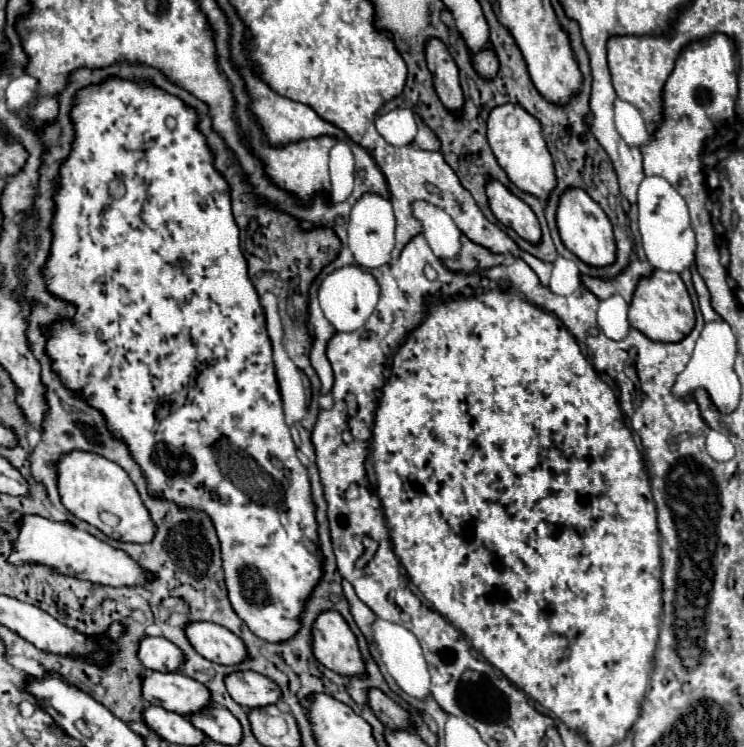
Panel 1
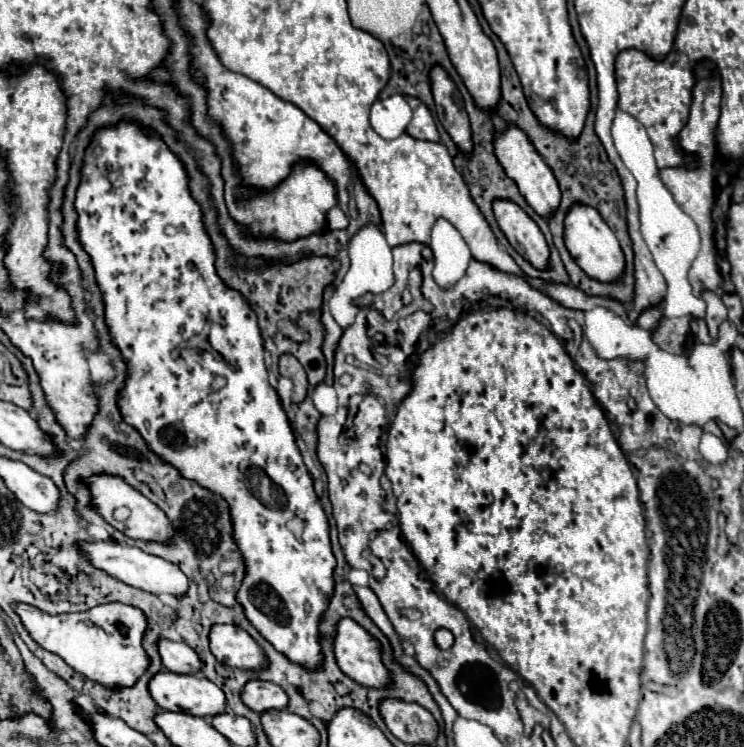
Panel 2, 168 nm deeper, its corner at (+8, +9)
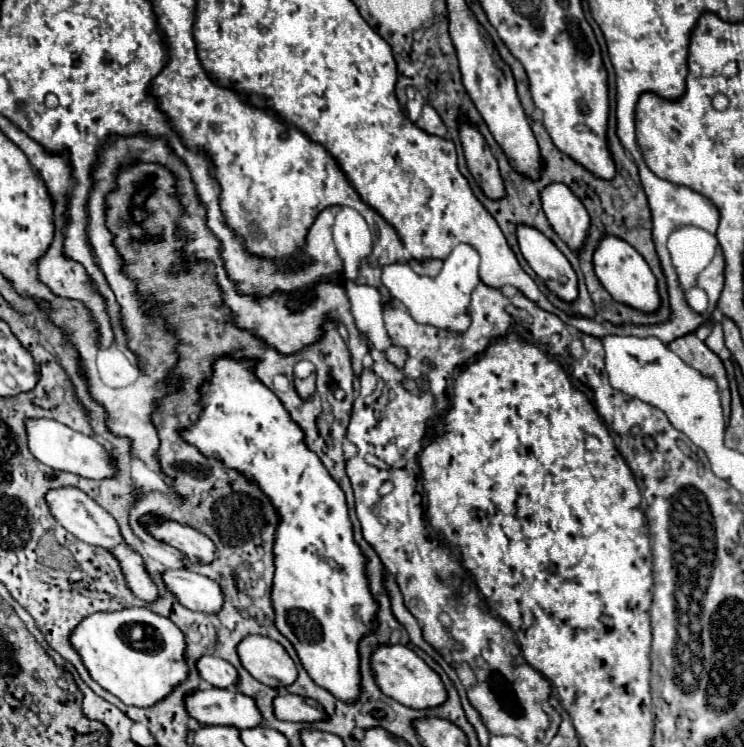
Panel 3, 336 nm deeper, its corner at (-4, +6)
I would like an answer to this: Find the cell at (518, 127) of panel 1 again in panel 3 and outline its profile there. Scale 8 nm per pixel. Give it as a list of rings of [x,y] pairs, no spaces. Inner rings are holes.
[[[552,183],[542,191],[542,209],[558,237],[574,253],[580,253],[590,229],[590,215],[580,199],[562,183]]]

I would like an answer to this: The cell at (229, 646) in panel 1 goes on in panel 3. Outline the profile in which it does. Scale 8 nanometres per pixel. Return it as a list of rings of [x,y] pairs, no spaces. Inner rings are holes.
[[[250,635],[238,647],[244,669],[268,687],[288,687],[298,679],[298,669],[286,649],[268,637]]]

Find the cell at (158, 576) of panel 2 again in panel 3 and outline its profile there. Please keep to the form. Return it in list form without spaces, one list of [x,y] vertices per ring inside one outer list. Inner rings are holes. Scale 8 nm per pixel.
[[[190,569],[168,571],[164,573],[164,581],[168,589],[176,595],[176,599],[192,611],[216,615],[224,605],[222,587],[216,581],[198,575]]]

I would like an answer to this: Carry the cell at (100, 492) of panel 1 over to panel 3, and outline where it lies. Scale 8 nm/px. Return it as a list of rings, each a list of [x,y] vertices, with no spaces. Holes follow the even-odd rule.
[[[144,517],[142,521],[144,521],[144,525],[148,527],[148,531],[156,539],[160,539],[160,541],[176,547],[190,561],[208,565],[208,563],[212,563],[216,559],[216,545],[204,533],[200,533],[200,531],[188,527],[188,525],[176,523],[176,521],[156,523],[154,517]]]

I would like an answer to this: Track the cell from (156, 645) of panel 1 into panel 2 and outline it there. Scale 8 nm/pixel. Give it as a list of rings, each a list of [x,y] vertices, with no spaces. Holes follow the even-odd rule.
[[[160,638],[158,640],[158,654],[160,654],[162,666],[170,672],[192,674],[192,672],[200,670],[200,658],[184,642],[172,642],[168,638]]]

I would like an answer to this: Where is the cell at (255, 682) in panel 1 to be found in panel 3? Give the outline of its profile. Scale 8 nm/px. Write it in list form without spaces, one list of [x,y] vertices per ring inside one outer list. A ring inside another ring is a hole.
[[[282,693],[274,699],[274,713],[278,719],[292,723],[316,723],[328,719],[326,711],[314,699],[290,693]]]

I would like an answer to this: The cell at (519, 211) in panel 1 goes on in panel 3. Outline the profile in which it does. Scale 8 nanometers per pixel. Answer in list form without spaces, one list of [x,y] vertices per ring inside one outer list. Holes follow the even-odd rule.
[[[518,227],[518,243],[524,259],[546,287],[562,301],[572,303],[578,297],[578,279],[558,247],[534,227]]]

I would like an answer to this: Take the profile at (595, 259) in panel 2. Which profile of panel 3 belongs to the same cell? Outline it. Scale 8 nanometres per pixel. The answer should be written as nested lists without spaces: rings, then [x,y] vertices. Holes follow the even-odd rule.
[[[612,235],[604,237],[596,249],[596,255],[594,255],[594,271],[600,279],[600,283],[604,285],[604,289],[618,303],[624,303],[624,305],[638,309],[642,313],[658,311],[660,295],[658,295],[658,287],[656,287],[656,277],[650,271],[644,257],[632,245],[624,243],[622,239],[612,239]]]

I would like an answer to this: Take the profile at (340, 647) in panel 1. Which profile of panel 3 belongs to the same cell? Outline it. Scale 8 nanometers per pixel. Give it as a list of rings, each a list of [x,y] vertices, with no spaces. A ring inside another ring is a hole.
[[[388,645],[388,647],[380,647],[374,651],[374,655],[370,657],[370,665],[374,669],[376,675],[376,683],[378,687],[392,699],[396,699],[398,703],[412,707],[412,709],[432,709],[432,707],[440,707],[446,699],[446,687],[440,679],[440,675],[436,671],[432,671],[414,651],[410,651],[404,645]]]

